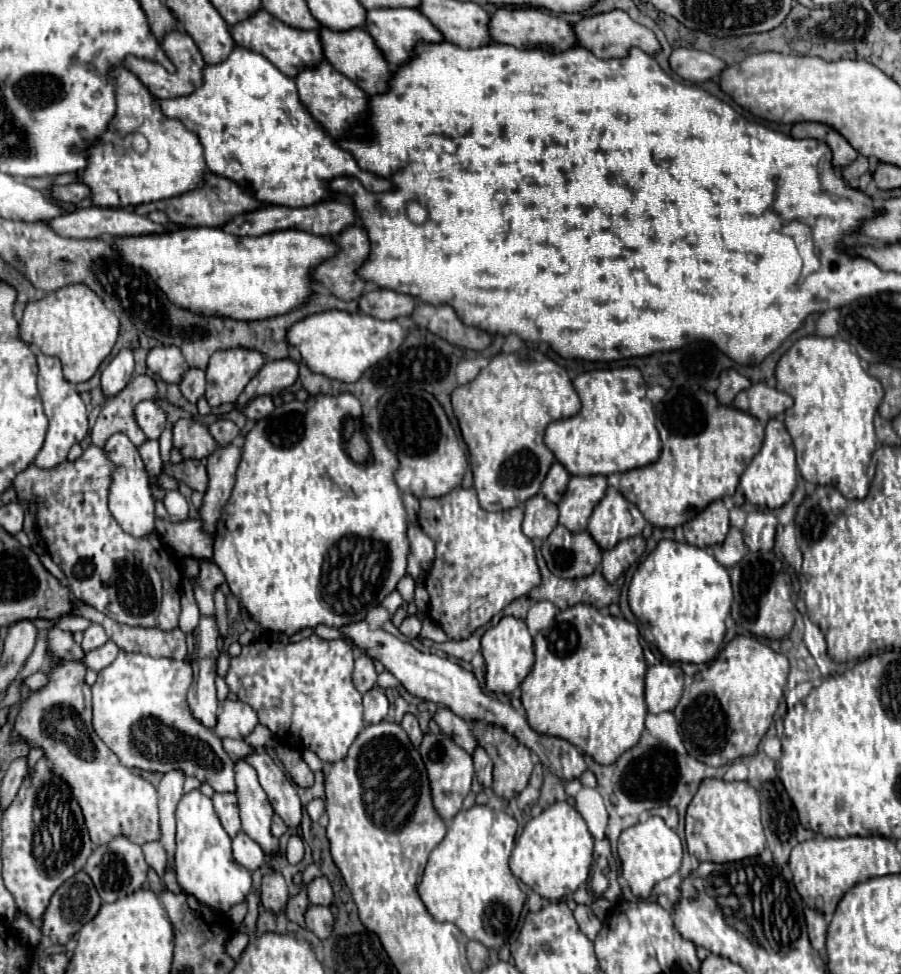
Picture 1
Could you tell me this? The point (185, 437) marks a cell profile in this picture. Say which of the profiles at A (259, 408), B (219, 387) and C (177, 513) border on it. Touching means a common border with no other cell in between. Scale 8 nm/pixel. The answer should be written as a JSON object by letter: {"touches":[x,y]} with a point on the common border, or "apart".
{"A":"apart","B":"apart","C":"apart"}

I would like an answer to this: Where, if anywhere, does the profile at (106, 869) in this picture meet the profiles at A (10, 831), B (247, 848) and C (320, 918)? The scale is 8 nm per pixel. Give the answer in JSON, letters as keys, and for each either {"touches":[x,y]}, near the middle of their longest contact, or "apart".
{"A":{"touches":[88,857]},"B":"apart","C":"apart"}

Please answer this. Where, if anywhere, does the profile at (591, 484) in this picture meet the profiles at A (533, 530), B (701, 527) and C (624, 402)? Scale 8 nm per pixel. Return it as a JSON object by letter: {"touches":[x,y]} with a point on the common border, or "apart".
{"A":{"touches":[558,514]},"B":"apart","C":{"touches":[590,475]}}

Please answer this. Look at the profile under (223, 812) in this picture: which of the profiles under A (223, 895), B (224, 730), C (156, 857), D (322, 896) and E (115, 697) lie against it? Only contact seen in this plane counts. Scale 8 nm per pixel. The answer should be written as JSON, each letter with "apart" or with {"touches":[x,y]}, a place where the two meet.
{"A":{"touches":[220,820]},"B":"apart","C":"apart","D":"apart","E":{"touches":[225,792]}}

